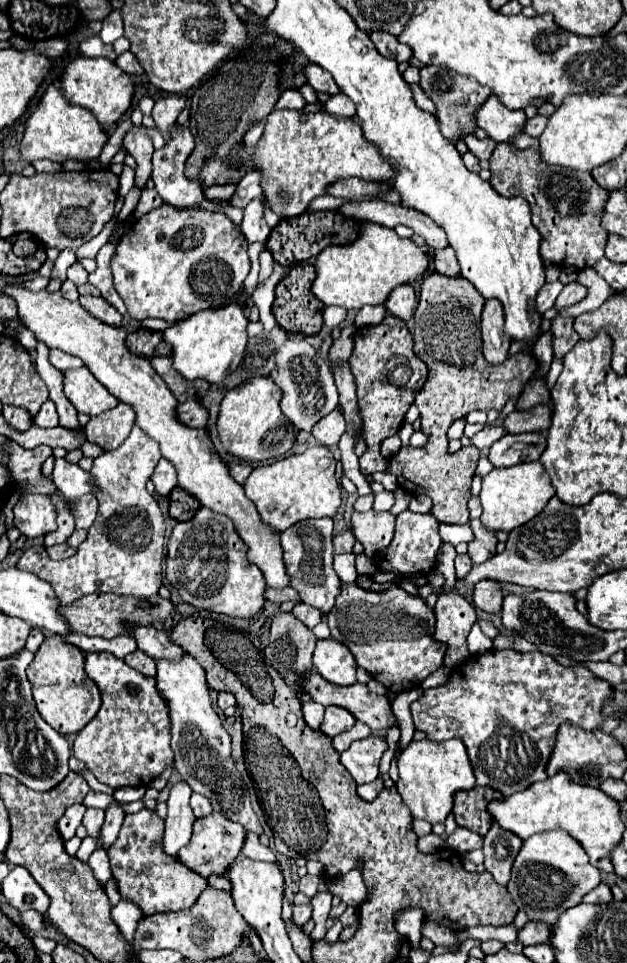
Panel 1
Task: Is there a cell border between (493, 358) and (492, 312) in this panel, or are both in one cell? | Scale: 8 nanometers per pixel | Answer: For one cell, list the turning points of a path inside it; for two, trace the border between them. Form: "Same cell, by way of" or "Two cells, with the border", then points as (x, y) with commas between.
Same cell, by way of (488, 352)

